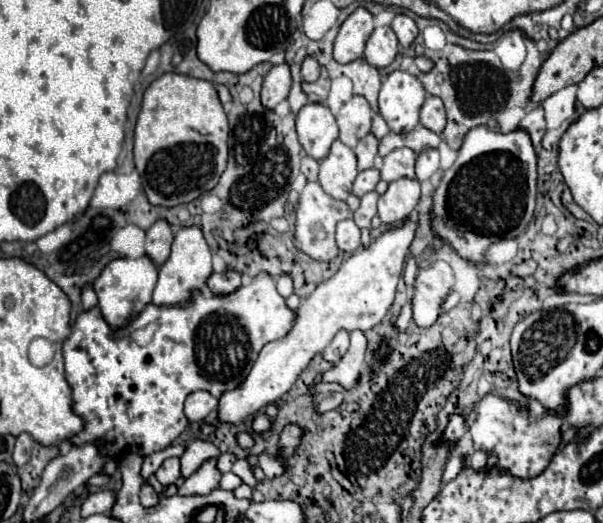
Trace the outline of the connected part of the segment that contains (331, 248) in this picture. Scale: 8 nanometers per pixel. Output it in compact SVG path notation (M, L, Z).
M311 181L305 185L305 189L299 193L297 203L297 223L295 223L295 241L299 251L307 253L309 257L317 261L331 261L337 257L339 249L335 243L335 225L343 219L349 219L351 211L347 209L345 201L329 197L317 181Z

